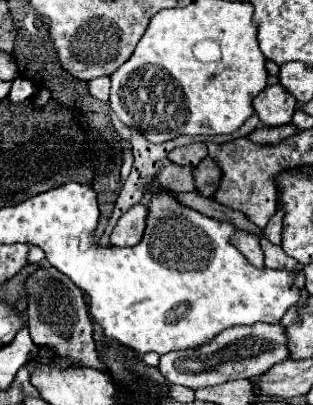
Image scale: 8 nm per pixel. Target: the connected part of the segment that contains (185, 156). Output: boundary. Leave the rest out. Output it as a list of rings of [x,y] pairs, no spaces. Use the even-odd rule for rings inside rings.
[[[194,142],[186,146],[178,146],[168,154],[168,160],[180,166],[198,166],[202,158],[206,158],[206,144],[204,142]]]

